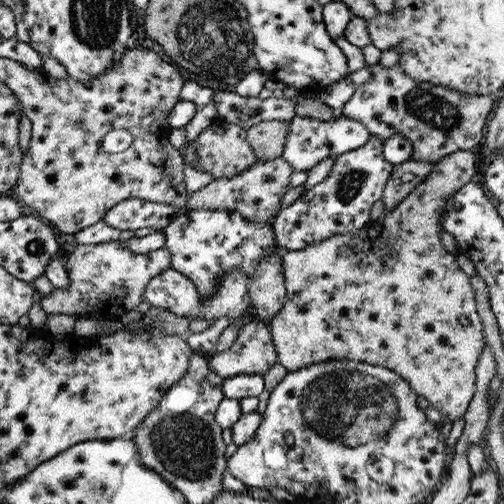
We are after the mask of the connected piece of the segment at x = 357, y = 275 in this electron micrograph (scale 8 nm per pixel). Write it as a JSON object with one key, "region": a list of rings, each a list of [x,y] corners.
{"region":[[[459,150],[444,156],[431,167],[431,172],[416,184],[403,202],[399,202],[393,212],[387,216],[381,214],[374,222],[367,221],[360,229],[349,233],[334,234],[329,238],[305,246],[301,250],[285,251],[282,253],[282,273],[285,281],[286,295],[284,305],[279,312],[267,322],[274,344],[273,350],[277,354],[276,362],[284,366],[287,371],[303,368],[309,364],[317,364],[329,359],[347,359],[355,362],[365,362],[388,368],[396,372],[416,392],[423,396],[428,404],[447,416],[447,420],[455,420],[463,416],[474,393],[474,368],[483,352],[485,341],[481,335],[481,321],[475,312],[473,288],[469,285],[469,277],[457,266],[455,254],[445,251],[439,241],[442,231],[441,213],[447,206],[447,199],[461,188],[461,185],[477,180],[478,165],[475,151]]]}

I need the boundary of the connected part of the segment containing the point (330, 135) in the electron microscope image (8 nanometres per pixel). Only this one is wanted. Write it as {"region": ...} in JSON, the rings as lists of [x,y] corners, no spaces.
{"region":[[[295,115],[289,121],[289,131],[285,137],[281,158],[285,159],[289,166],[292,166],[293,173],[308,171],[323,158],[336,157],[344,152],[359,148],[365,145],[367,140],[369,140],[368,131],[358,121],[350,120],[344,116],[325,122]]]}

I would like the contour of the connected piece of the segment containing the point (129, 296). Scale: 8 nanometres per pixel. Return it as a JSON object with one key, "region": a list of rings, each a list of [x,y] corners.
{"region":[[[118,239],[77,245],[63,259],[67,284],[53,288],[40,298],[41,310],[47,316],[66,314],[74,319],[114,321],[129,310],[134,310],[142,301],[142,294],[149,280],[170,266],[170,256],[164,247],[146,254],[135,254],[126,247],[125,241],[119,242]]]}

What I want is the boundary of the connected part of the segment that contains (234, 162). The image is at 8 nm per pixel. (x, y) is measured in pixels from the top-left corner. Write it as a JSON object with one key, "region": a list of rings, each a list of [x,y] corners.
{"region":[[[210,124],[193,140],[198,156],[195,170],[209,172],[212,180],[245,170],[257,159],[245,137],[245,130],[235,124]]]}

